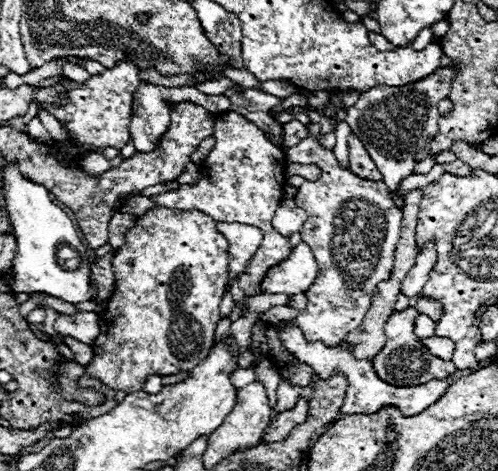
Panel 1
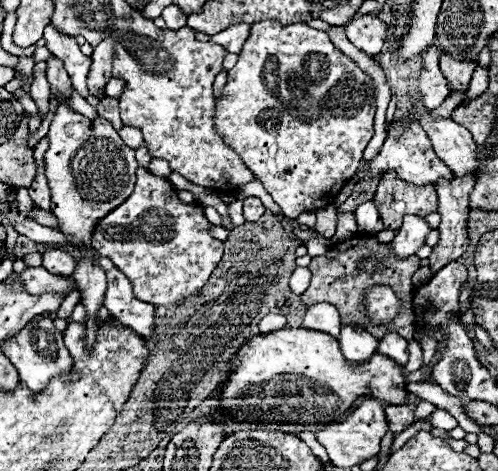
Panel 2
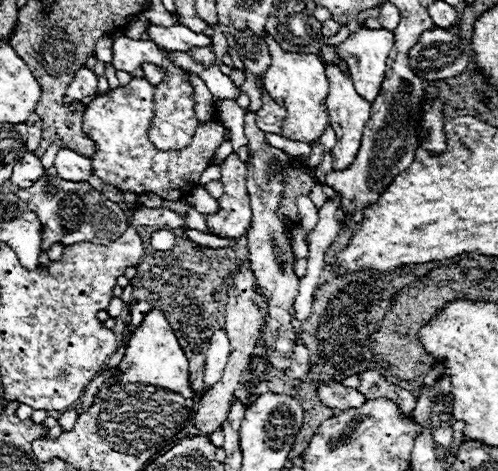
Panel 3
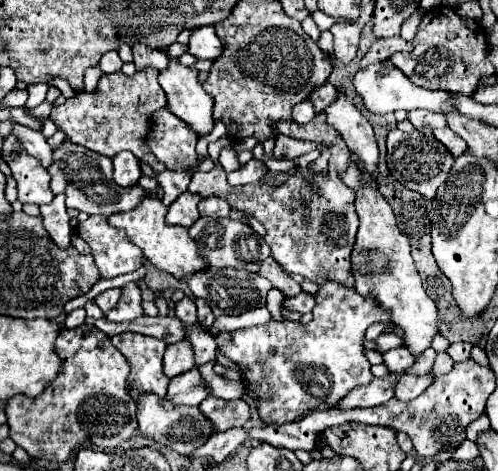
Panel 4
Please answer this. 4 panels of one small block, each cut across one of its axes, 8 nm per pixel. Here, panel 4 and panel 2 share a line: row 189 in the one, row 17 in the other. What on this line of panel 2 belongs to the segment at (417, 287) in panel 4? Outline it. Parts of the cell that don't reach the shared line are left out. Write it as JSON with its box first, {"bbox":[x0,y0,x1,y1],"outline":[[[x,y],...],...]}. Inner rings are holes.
{"bbox":[346,14,386,58],"outline":[[[366,14],[346,24],[346,36],[358,50],[374,58],[382,50],[386,38],[386,24],[378,16]]]}

